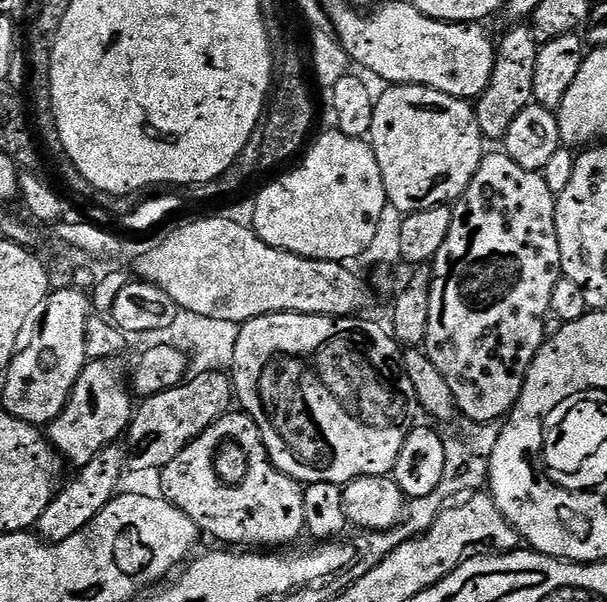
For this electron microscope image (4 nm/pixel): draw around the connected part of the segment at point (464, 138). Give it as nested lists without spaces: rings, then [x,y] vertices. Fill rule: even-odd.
[[[398,84],[383,90],[384,93],[376,96],[370,143],[378,158],[378,170],[382,170],[389,205],[400,214],[430,210],[443,204],[455,205],[474,174],[478,174],[478,166],[486,155],[486,141],[478,126],[475,107],[469,101],[442,94],[442,90],[417,84]]]

